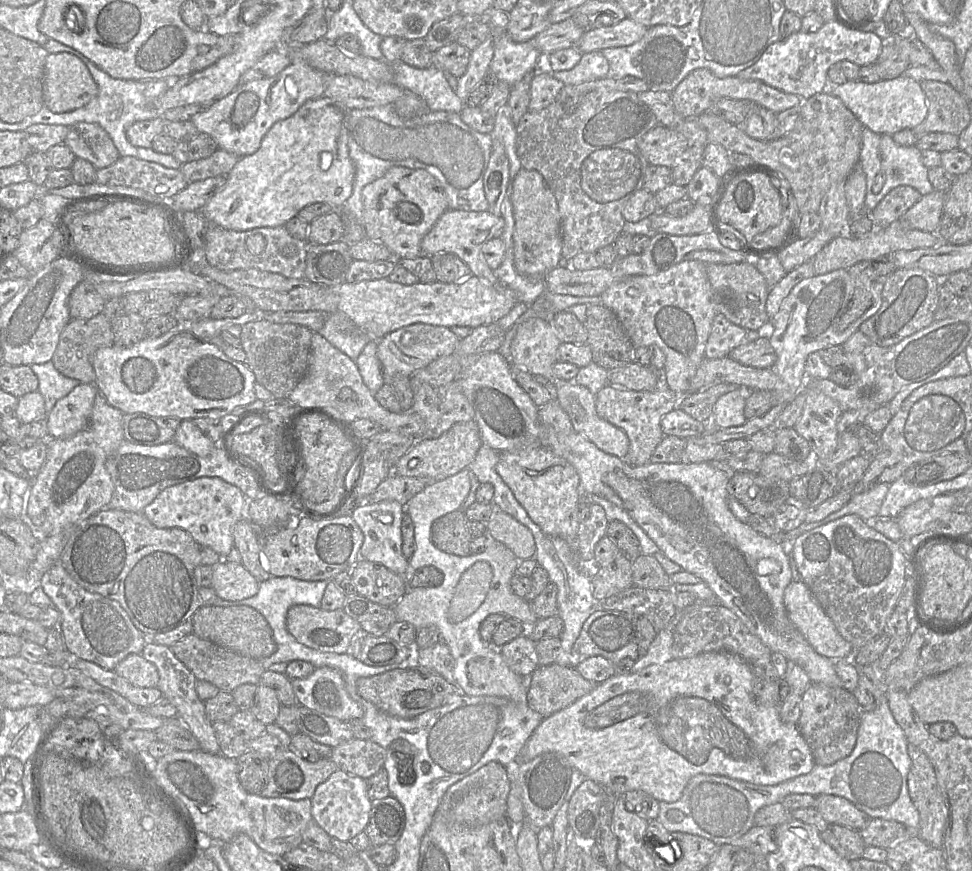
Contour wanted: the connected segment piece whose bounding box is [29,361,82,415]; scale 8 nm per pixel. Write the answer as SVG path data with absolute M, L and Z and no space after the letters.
M51 361L29 367L38 378L38 391L45 400L47 415L59 399L67 396L75 387L82 384L78 380L67 378L59 373Z

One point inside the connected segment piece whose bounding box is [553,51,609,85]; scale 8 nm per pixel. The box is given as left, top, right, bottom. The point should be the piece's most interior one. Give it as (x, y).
(593, 65)

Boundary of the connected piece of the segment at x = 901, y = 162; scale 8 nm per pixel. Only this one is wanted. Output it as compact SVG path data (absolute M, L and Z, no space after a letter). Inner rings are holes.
M865 127L863 130L862 148L859 167L866 175L865 209L872 211L877 204L894 188L908 185L918 190L922 196L935 189L928 178L928 168L922 162L921 150L916 146L901 146L897 144L892 135L881 134ZM879 173L885 175L885 183L880 192L873 192L873 184Z

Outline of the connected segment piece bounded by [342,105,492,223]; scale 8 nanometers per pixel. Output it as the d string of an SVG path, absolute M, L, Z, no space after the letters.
M393 105L352 109L347 111L347 130L349 156L356 171L351 196L342 209L357 222L362 223L362 189L393 166L428 171L441 183L451 210L489 210L484 174L492 151L492 137L469 127L459 113L430 111L403 119Z

